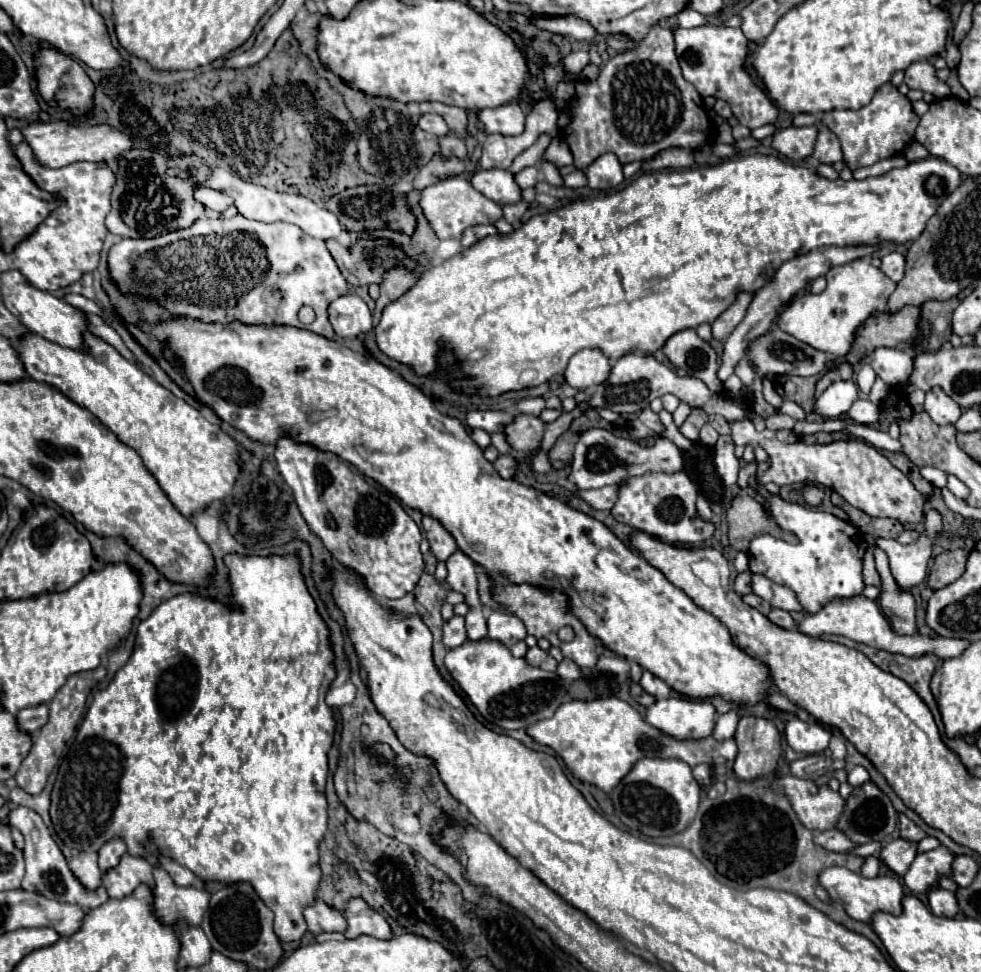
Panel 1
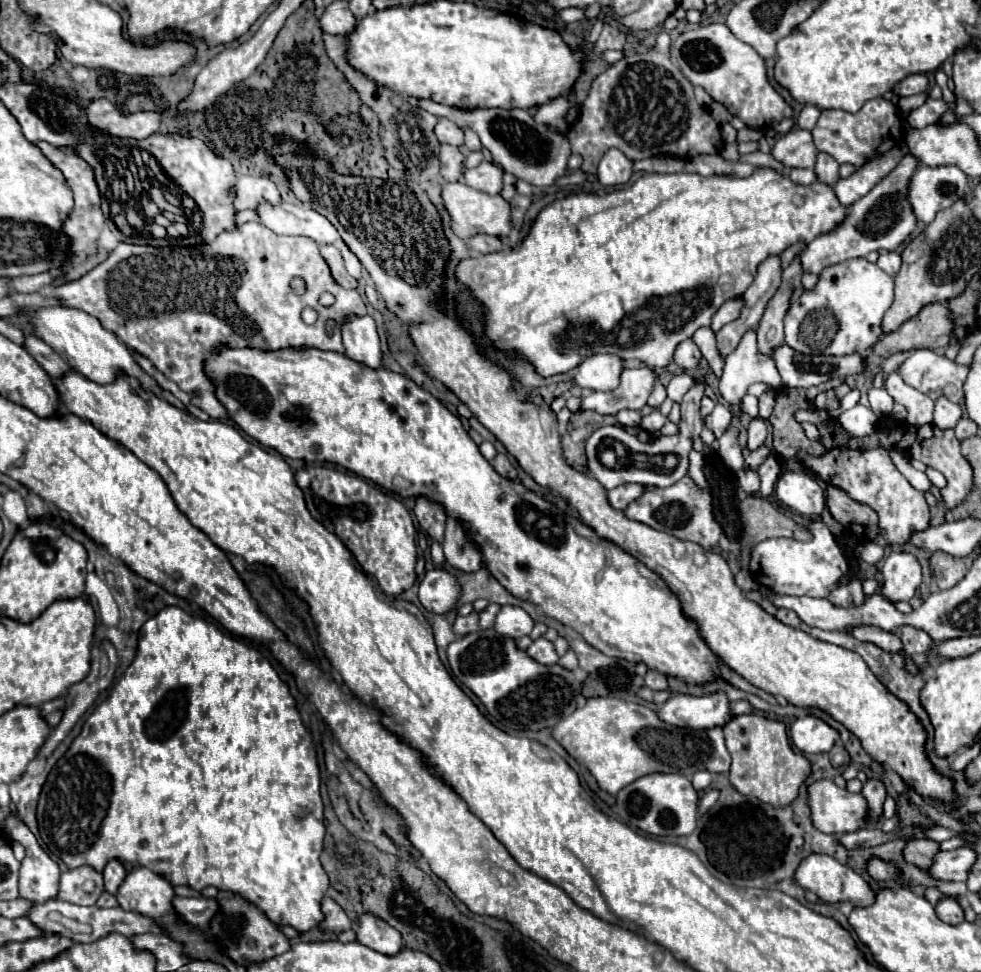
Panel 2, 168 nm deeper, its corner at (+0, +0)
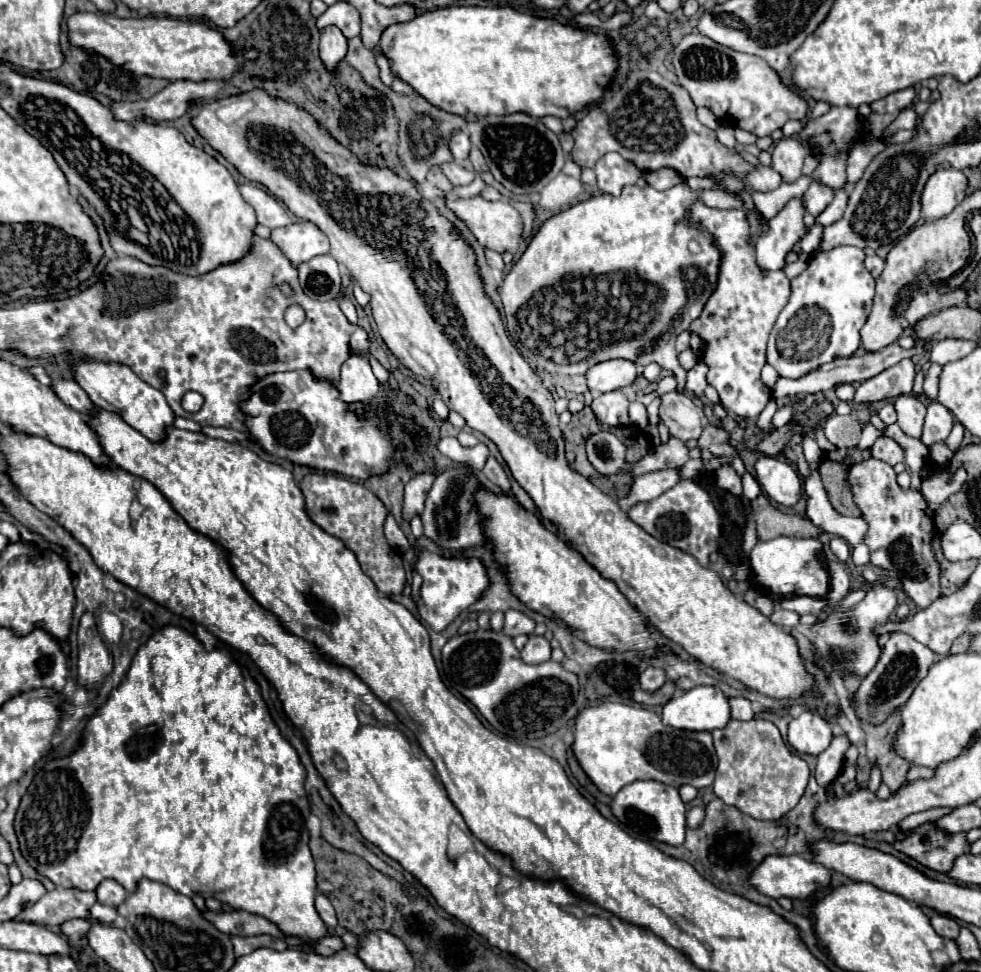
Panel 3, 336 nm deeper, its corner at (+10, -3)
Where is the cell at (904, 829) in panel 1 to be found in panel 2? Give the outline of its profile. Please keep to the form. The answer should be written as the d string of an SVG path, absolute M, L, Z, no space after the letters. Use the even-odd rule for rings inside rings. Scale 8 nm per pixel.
M938 826L938 828L930 828L930 832L926 832L924 838L930 838L930 840L936 840L936 842L942 842L942 840L948 840L948 838L952 838L952 836L956 836L956 834L958 834L956 830L950 830L950 828L942 828L942 826Z

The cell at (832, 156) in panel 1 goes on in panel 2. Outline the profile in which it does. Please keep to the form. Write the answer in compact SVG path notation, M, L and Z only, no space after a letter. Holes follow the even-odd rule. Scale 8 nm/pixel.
M818 152L814 172L816 172L820 182L826 182L826 184L834 186L836 180L838 180L838 162L832 156L826 156L826 152Z

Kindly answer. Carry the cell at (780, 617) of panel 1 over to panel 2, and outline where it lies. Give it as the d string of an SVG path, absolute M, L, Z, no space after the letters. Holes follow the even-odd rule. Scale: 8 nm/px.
M778 610L778 612L776 612L776 618L778 618L780 622L784 622L784 624L792 626L792 628L798 628L798 624L800 624L800 618L798 618L796 612L792 612L792 610Z

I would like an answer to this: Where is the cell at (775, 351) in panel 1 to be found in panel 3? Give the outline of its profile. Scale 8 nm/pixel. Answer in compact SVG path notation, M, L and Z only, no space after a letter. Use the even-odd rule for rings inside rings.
M892 343L892 345L888 345L888 347L884 347L882 351L876 351L876 353L858 353L858 355L846 357L846 359L834 359L832 363L822 365L820 369L804 375L802 379L778 379L776 385L772 387L772 395L776 399L784 399L784 397L798 395L798 393L820 393L820 391L828 391L828 389L834 389L834 385L842 385L842 383L862 383L862 381L866 381L866 379L882 373L884 369L896 365L900 359L922 355L922 353L926 353L926 347L922 347L922 345L914 345L912 349L902 349L898 343Z

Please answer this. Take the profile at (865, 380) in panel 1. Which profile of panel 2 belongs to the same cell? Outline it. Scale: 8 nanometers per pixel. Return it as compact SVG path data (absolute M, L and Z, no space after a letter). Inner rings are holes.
M870 388L868 390L868 400L870 400L870 408L878 416L884 416L884 414L890 414L892 412L894 400L892 400L892 396L884 388Z

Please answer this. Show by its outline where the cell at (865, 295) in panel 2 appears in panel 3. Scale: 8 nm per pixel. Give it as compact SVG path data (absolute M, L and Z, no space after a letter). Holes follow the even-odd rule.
M844 245L812 255L808 267L790 281L790 289L790 301L778 315L766 349L766 361L780 377L800 379L800 375L808 375L836 357L848 357L860 347L860 329L874 297L874 277L864 267L862 249Z

